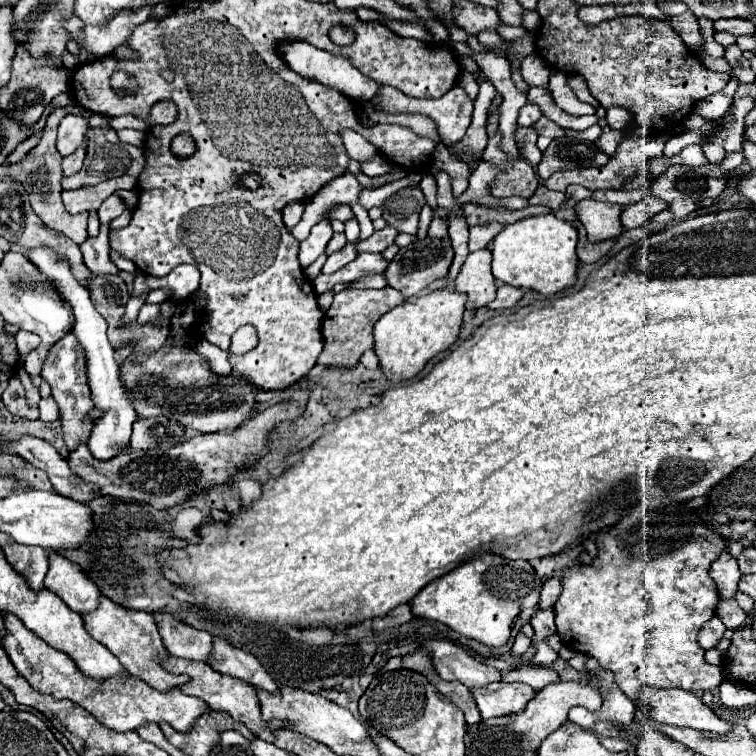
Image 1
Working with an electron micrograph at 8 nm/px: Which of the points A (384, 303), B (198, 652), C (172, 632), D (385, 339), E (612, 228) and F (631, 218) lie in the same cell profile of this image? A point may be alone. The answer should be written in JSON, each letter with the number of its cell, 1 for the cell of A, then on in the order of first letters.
{"A":1,"B":2,"C":2,"D":3,"E":4,"F":5}

